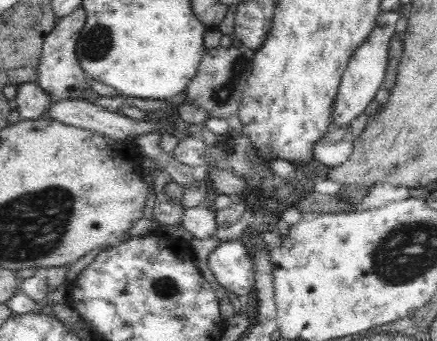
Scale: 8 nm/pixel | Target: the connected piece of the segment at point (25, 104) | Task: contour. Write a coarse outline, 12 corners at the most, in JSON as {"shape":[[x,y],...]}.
{"shape":[[34,82],[17,83],[21,120],[43,118],[49,97]]}

